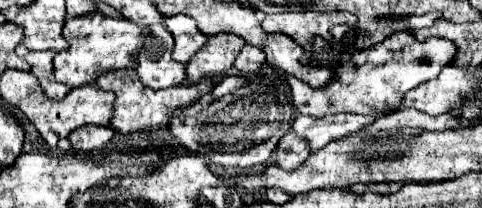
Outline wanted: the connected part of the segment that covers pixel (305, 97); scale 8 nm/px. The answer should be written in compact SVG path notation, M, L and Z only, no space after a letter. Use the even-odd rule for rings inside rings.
M397 32L383 40L373 48L365 48L363 52L355 52L337 68L337 80L329 86L313 90L309 84L293 78L282 69L271 65L282 79L287 80L291 88L291 98L299 114L307 114L313 118L325 118L329 114L353 112L353 114L375 114L375 110L383 108L399 108L405 92L417 88L419 84L433 80L439 72L451 64L455 56L455 44L443 38L431 38L419 42L411 32Z

